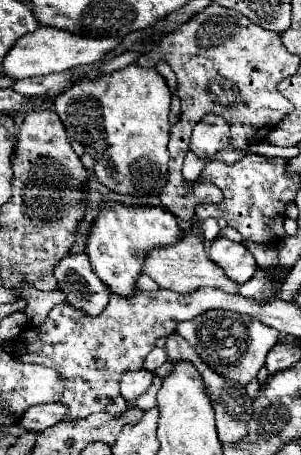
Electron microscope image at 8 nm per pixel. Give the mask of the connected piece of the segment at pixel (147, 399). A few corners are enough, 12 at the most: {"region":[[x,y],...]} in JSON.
{"region":[[154,377],[152,387],[140,395],[128,407],[154,409],[156,391],[162,383],[162,377]]}

